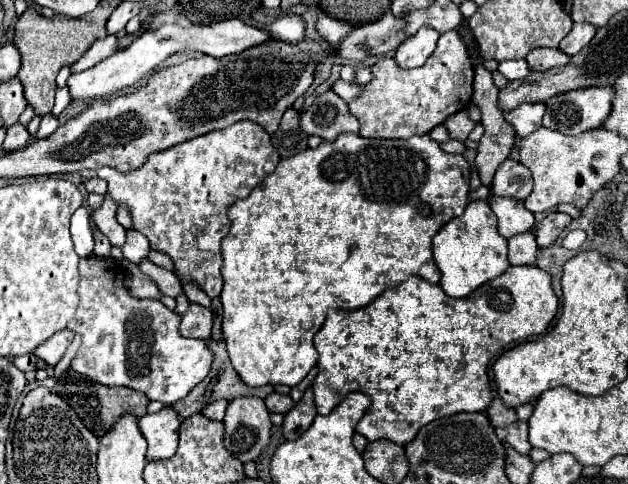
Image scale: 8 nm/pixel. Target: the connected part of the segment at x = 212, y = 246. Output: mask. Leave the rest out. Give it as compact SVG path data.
M245 120L245 122L231 124L231 126L223 128L223 130L213 130L213 132L209 132L209 134L197 136L197 138L193 138L193 140L187 140L185 144L177 144L177 146L165 150L165 152L151 154L149 160L147 160L141 168L133 168L133 170L129 170L129 172L117 172L117 170L113 170L111 167L103 167L99 169L97 176L106 180L107 194L111 196L111 200L113 200L117 206L125 206L125 208L129 210L131 220L133 220L133 226L131 226L131 228L135 228L135 230L139 230L141 234L145 234L145 236L149 238L153 250L159 250L159 252L165 252L167 256L171 256L171 260L173 260L173 264L175 264L175 270L177 270L177 274L183 276L183 280L193 280L193 282L197 282L211 298L217 298L217 296L221 294L221 288L223 288L223 276L221 276L221 242L223 242L223 238L229 234L229 228L231 228L231 222L229 222L229 218L227 218L227 208L229 208L235 200L247 198L249 192L251 192L257 184L261 184L267 174L271 174L271 172L275 170L275 166L279 164L279 160L281 160L281 158L279 158L277 150L275 150L273 144L271 144L271 136L269 136L259 124L253 124L253 122Z

